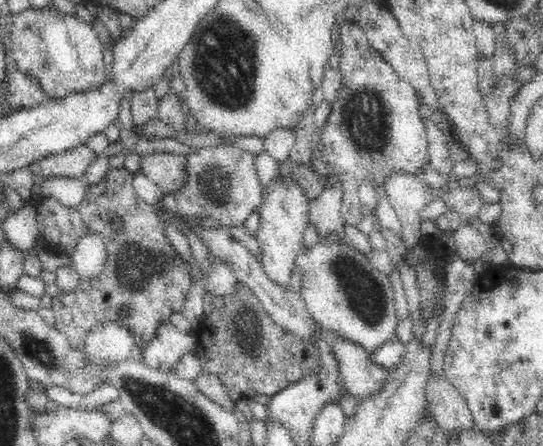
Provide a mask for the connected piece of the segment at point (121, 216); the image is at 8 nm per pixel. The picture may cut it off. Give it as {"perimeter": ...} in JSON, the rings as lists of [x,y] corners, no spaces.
{"perimeter":[[[125,167],[110,168],[103,179],[87,190],[86,198],[78,206],[67,207],[51,198],[44,199],[38,210],[36,218],[39,231],[53,241],[53,245],[61,247],[65,253],[70,253],[74,243],[80,236],[98,233],[106,244],[107,262],[104,264],[100,278],[87,283],[81,282],[74,292],[59,293],[53,299],[51,309],[55,313],[55,330],[63,333],[71,347],[83,348],[89,333],[101,323],[115,323],[127,327],[135,337],[135,346],[146,350],[146,345],[155,338],[159,325],[173,313],[182,312],[183,304],[187,301],[192,287],[191,275],[185,269],[185,260],[174,251],[170,239],[164,231],[164,222],[151,204],[145,203],[137,197],[133,190],[133,173]]]}

